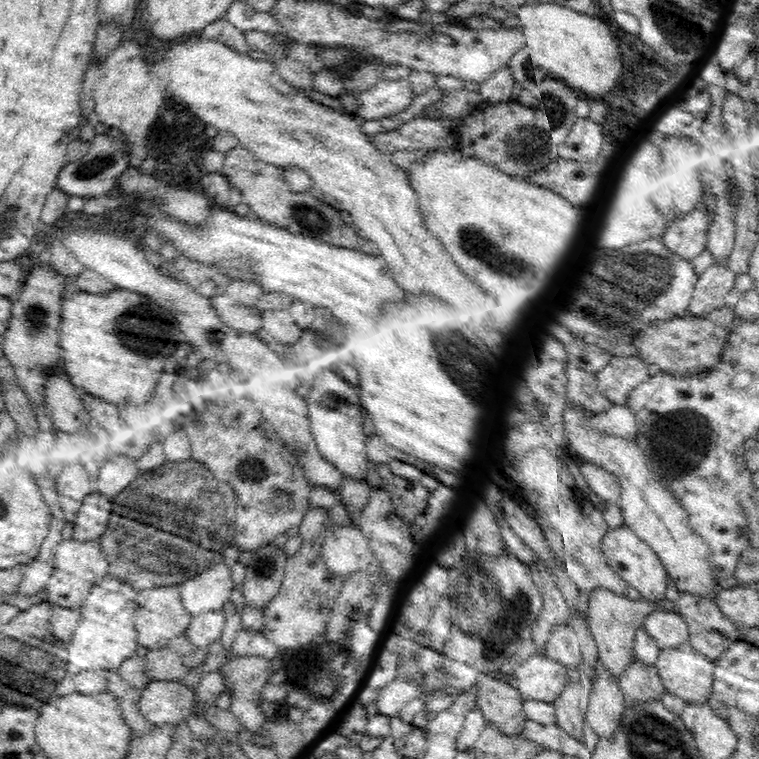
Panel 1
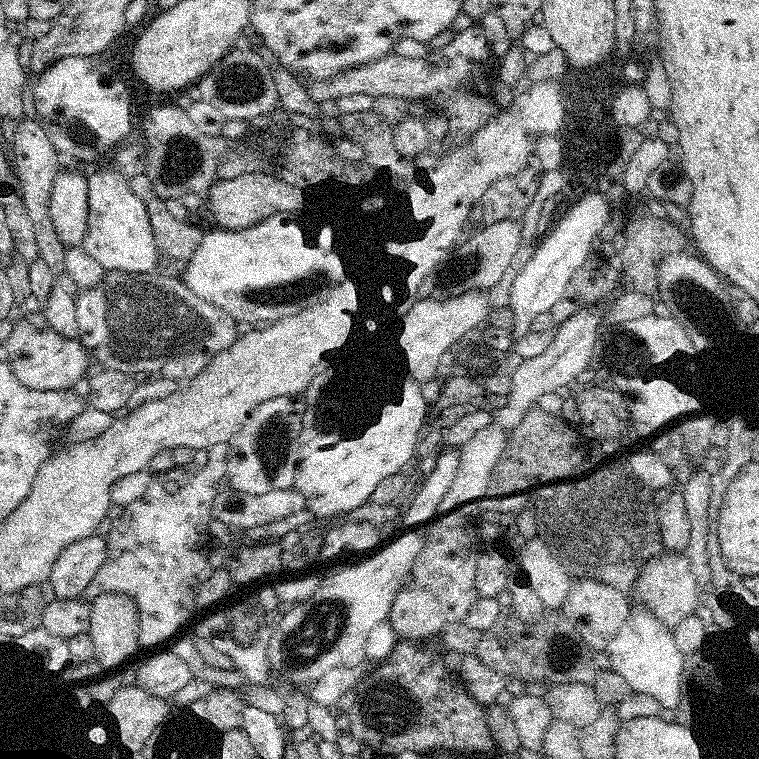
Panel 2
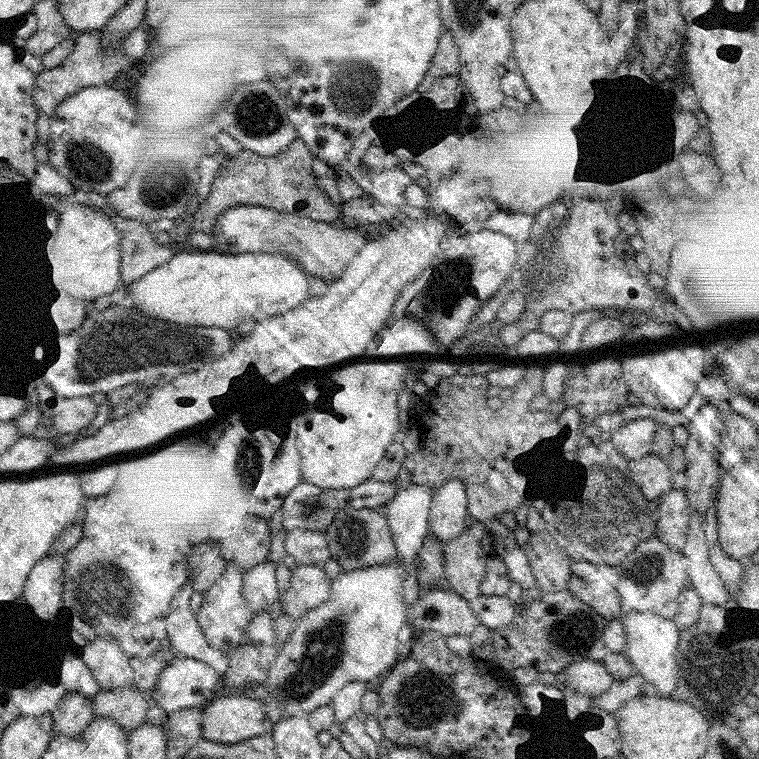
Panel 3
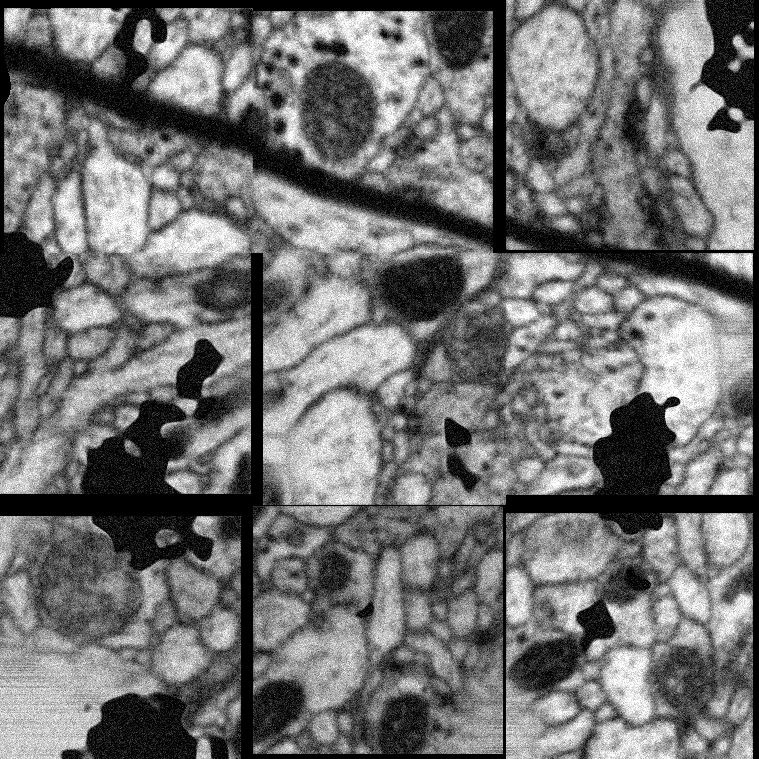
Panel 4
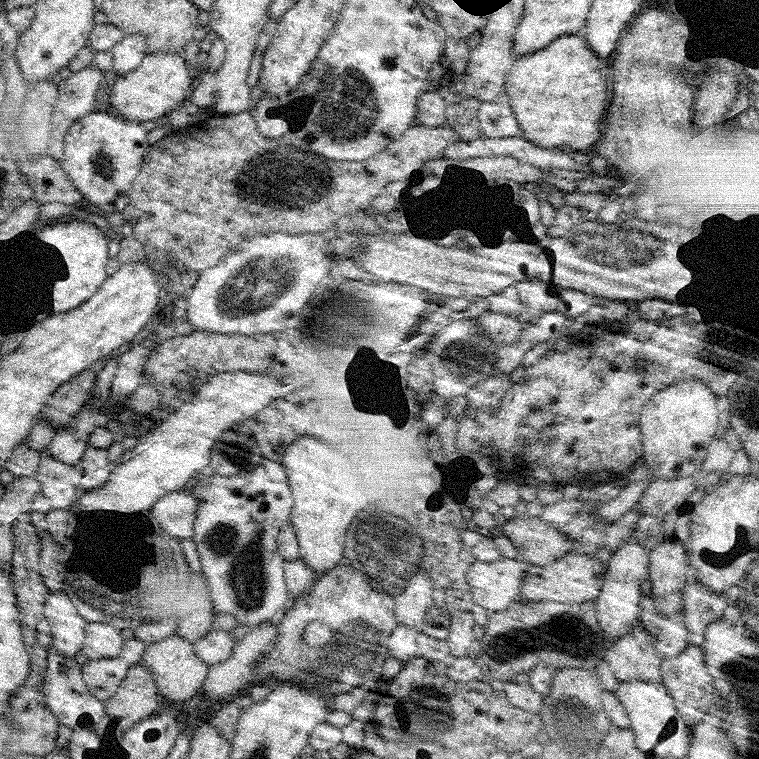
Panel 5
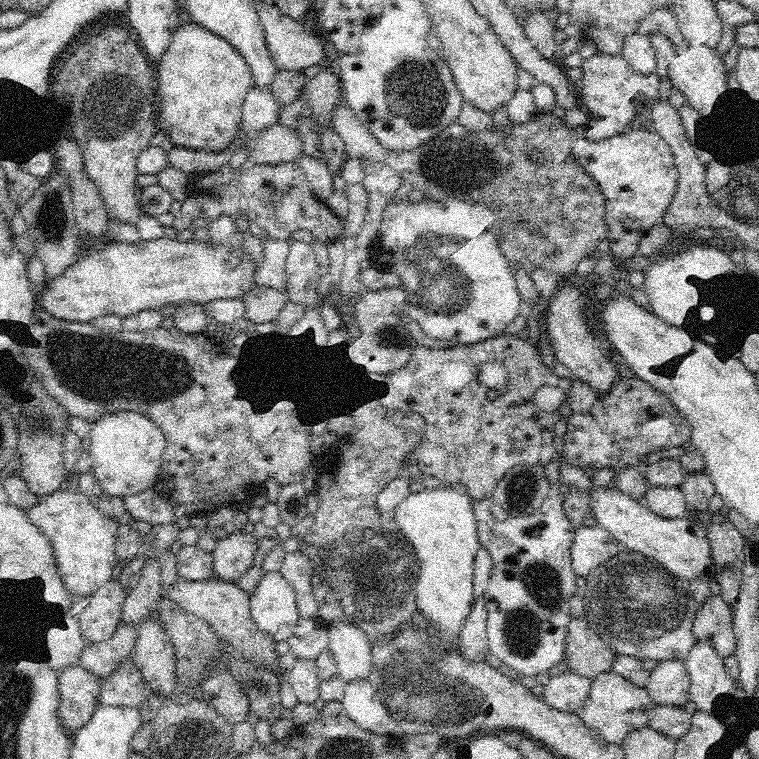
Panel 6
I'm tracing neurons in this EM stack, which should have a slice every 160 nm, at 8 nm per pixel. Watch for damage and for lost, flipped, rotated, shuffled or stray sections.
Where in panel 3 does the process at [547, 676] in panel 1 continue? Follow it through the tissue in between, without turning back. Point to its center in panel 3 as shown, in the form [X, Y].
[187, 683]

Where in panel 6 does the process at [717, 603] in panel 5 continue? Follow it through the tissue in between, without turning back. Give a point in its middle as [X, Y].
[63, 641]

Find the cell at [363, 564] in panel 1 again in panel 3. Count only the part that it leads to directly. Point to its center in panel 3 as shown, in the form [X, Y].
[354, 637]

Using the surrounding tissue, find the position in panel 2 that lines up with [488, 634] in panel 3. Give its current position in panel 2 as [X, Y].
[457, 645]

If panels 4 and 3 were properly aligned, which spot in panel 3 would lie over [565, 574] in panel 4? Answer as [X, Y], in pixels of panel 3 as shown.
[583, 548]

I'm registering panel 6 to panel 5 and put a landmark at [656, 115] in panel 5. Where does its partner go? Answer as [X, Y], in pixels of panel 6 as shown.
[106, 111]

